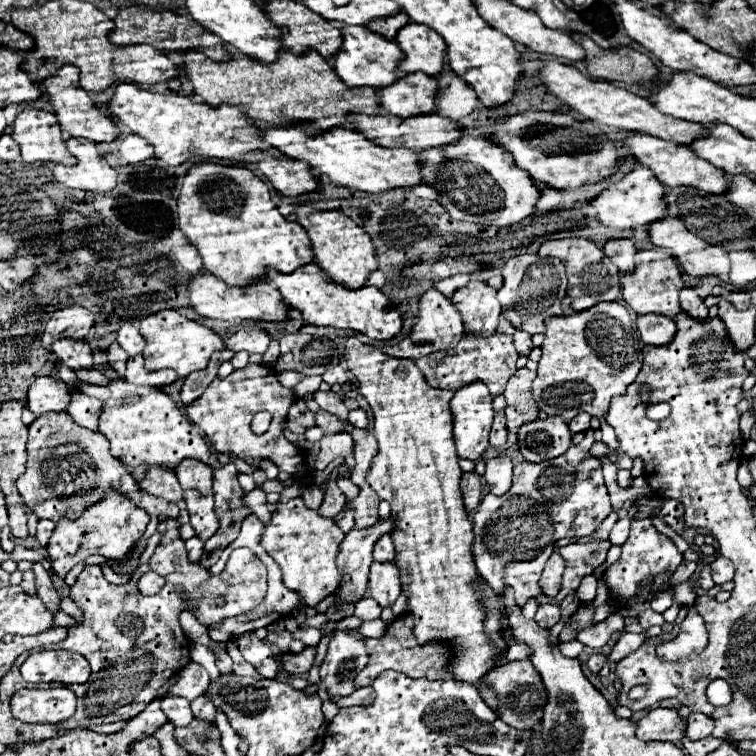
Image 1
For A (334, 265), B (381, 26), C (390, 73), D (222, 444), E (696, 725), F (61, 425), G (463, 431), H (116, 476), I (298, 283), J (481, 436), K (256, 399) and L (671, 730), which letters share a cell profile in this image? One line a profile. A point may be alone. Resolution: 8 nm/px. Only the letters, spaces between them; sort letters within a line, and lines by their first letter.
A
B
C
D K
E
F H
G J
I
L

